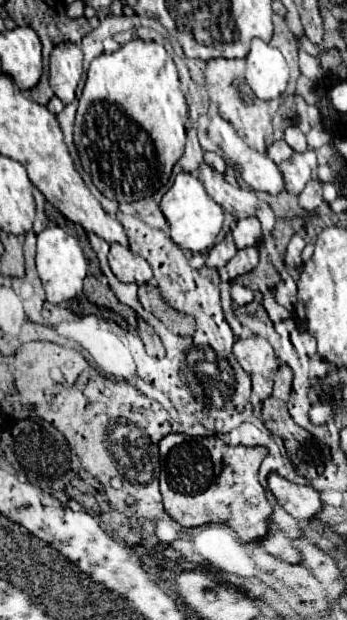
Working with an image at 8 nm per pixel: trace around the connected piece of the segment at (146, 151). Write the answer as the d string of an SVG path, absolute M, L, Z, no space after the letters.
M132 40L120 46L116 52L100 54L92 60L76 112L74 146L78 150L84 172L90 174L94 186L106 198L118 202L134 202L152 196L168 182L172 166L184 152L186 120L188 106L184 94L180 92L178 70L170 54L156 42Z

